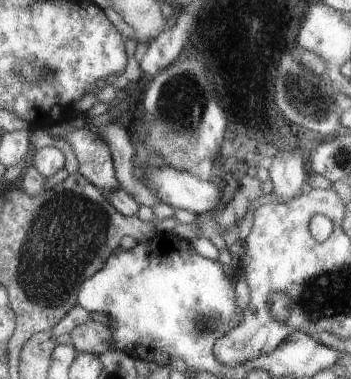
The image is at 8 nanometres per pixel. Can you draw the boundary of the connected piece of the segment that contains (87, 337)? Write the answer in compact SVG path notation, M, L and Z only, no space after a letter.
M89 320L71 333L71 344L79 352L91 352L97 355L111 350L111 329L105 323Z

